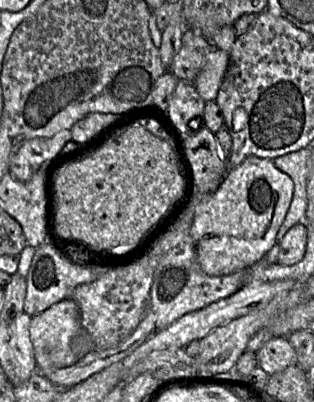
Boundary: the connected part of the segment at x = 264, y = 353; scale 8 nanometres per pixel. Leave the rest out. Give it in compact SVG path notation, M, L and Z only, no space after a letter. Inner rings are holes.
M275 336L256 352L258 366L268 375L296 364L296 353L286 336Z

